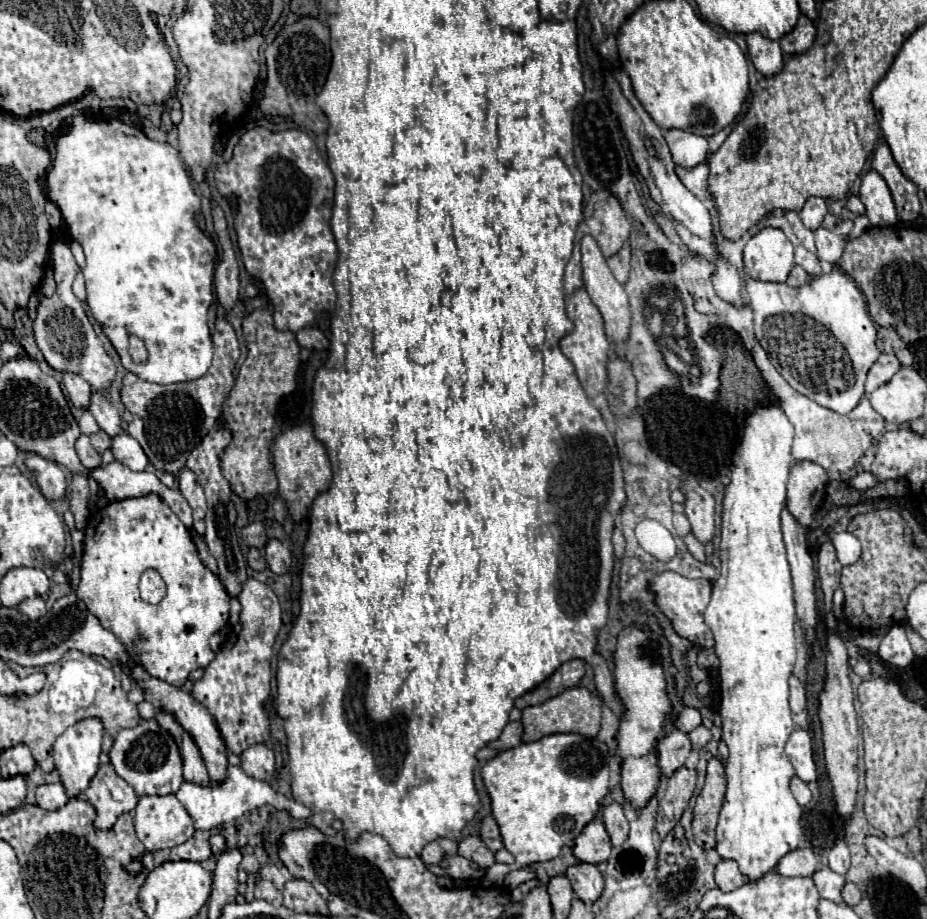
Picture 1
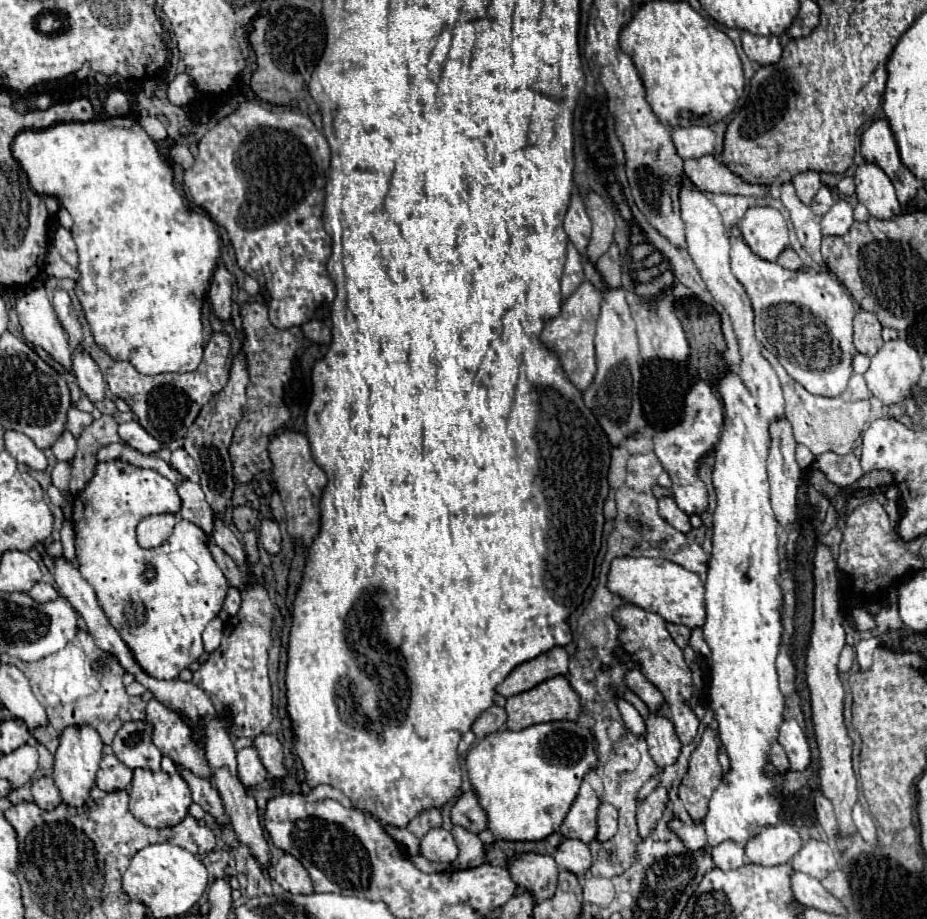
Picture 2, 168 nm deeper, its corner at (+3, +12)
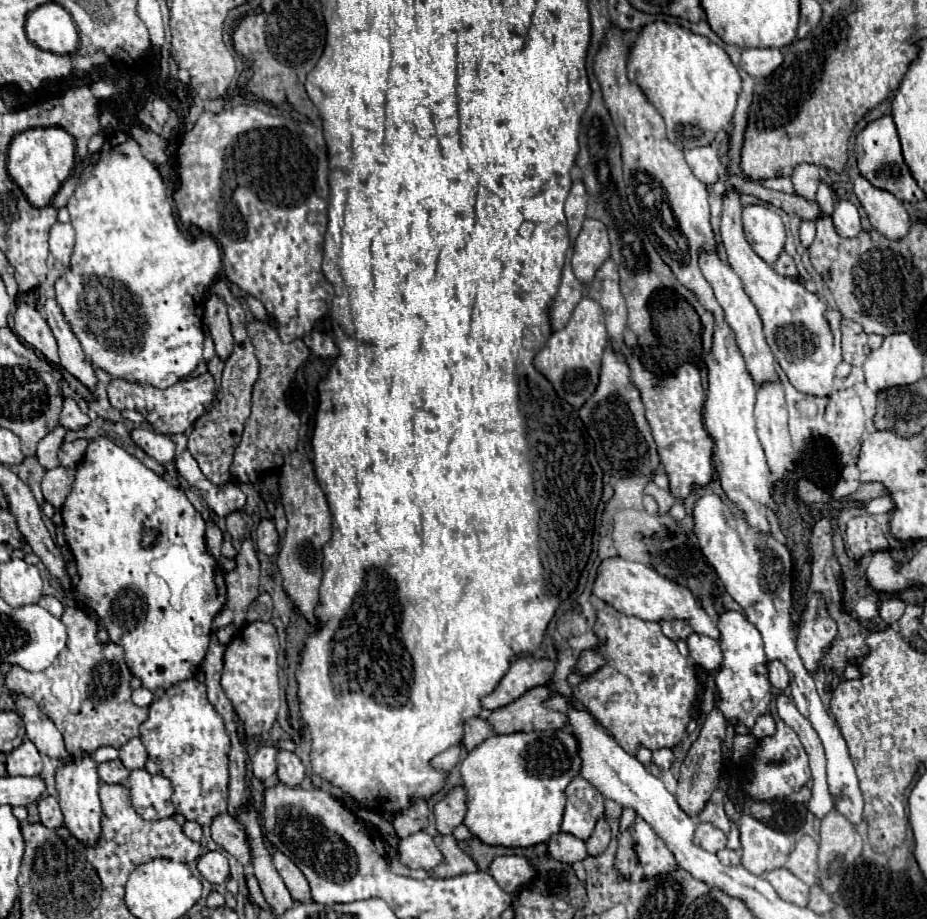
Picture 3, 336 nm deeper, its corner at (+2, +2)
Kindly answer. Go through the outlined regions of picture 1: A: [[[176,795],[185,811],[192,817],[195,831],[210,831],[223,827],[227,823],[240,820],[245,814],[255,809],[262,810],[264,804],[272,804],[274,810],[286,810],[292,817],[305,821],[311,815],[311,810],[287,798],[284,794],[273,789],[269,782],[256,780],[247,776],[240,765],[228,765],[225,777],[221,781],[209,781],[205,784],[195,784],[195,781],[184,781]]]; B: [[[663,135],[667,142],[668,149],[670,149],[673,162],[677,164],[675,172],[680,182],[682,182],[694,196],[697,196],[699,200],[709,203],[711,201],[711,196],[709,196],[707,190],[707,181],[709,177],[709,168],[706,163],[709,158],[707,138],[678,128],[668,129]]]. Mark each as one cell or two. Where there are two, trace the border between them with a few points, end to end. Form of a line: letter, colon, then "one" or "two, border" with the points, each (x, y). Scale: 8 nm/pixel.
A: one
B: two, border (705, 162), (702, 161), (691, 167), (676, 165)

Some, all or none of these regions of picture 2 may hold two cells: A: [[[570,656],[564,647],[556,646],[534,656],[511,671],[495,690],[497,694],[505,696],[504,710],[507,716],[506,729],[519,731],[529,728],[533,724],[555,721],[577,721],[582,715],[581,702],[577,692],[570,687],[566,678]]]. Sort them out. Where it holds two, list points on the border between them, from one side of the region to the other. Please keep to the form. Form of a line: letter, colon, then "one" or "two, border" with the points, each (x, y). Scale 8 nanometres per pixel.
A: two, border (565, 676), (560, 674), (554, 675), (533, 687), (506, 698)

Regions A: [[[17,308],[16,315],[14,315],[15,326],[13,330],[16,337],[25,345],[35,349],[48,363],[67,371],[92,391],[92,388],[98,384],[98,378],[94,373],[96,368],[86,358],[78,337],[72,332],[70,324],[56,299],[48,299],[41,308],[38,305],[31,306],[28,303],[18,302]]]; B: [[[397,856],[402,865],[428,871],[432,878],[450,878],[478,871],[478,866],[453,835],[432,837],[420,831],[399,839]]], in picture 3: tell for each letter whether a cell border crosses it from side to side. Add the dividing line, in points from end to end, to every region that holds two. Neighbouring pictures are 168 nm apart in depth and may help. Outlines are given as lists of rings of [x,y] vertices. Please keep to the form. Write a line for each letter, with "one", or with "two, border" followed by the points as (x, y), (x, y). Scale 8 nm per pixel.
A: two, border (41, 308), (41, 312), (57, 343), (58, 366)
B: two, border (434, 838), (433, 841), (441, 852), (443, 862), (435, 865), (428, 871)

